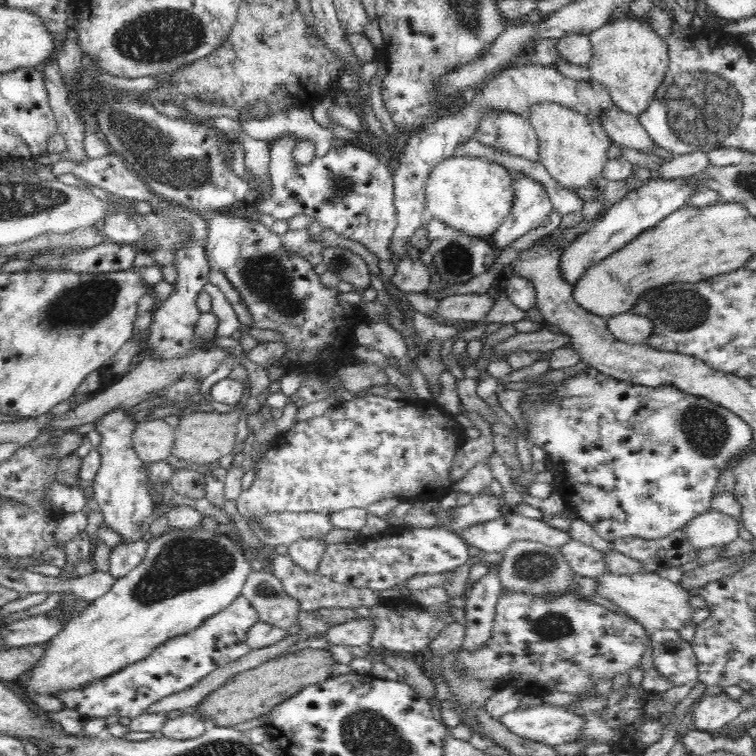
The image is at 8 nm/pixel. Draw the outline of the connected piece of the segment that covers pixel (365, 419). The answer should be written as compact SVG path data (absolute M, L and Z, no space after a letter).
M366 395L337 403L322 416L297 422L261 455L252 485L236 500L238 513L249 520L260 520L262 516L278 512L316 512L329 516L340 510L366 509L384 498L440 501L453 486L450 468L458 450L468 439L464 432L454 415L443 411L434 400L393 400Z

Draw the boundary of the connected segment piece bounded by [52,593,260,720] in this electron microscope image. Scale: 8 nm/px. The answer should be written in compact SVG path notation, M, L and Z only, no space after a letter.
M240 593L234 602L207 618L198 628L163 642L147 658L114 672L112 676L94 680L84 688L70 688L52 696L58 697L64 708L77 710L85 720L114 715L136 718L161 698L185 691L214 670L246 657L251 650L246 643L246 632L258 621L258 611L246 595Z

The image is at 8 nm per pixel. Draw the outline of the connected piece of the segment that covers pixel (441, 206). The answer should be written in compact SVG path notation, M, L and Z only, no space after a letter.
M452 156L429 172L426 182L426 213L468 236L491 238L510 214L514 202L513 179L500 163L478 157Z

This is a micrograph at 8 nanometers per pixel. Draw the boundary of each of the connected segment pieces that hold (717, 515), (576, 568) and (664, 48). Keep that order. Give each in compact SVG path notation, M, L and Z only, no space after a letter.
M719 511L704 512L688 523L686 536L694 548L725 546L739 534L738 520Z
M572 539L564 543L560 551L576 575L592 578L608 571L603 557L604 553L592 546Z
M629 15L613 23L606 23L589 35L592 58L589 62L590 78L599 82L610 93L614 106L640 116L664 80L669 67L668 45L658 36L653 26L644 19Z

